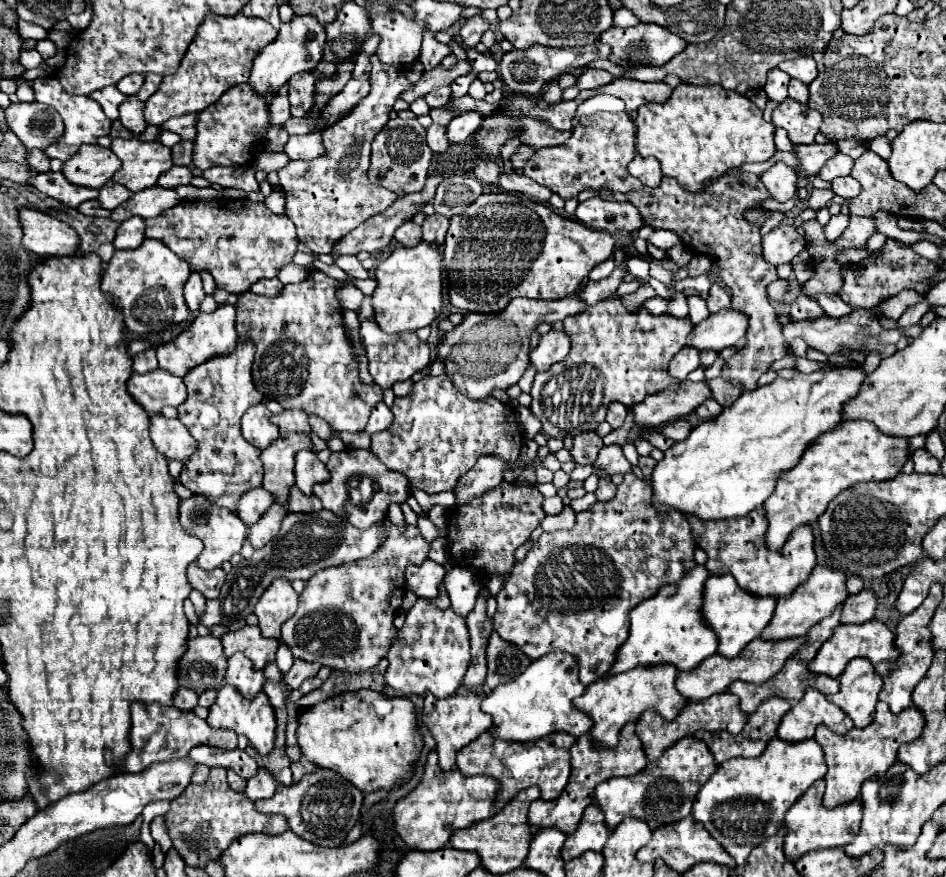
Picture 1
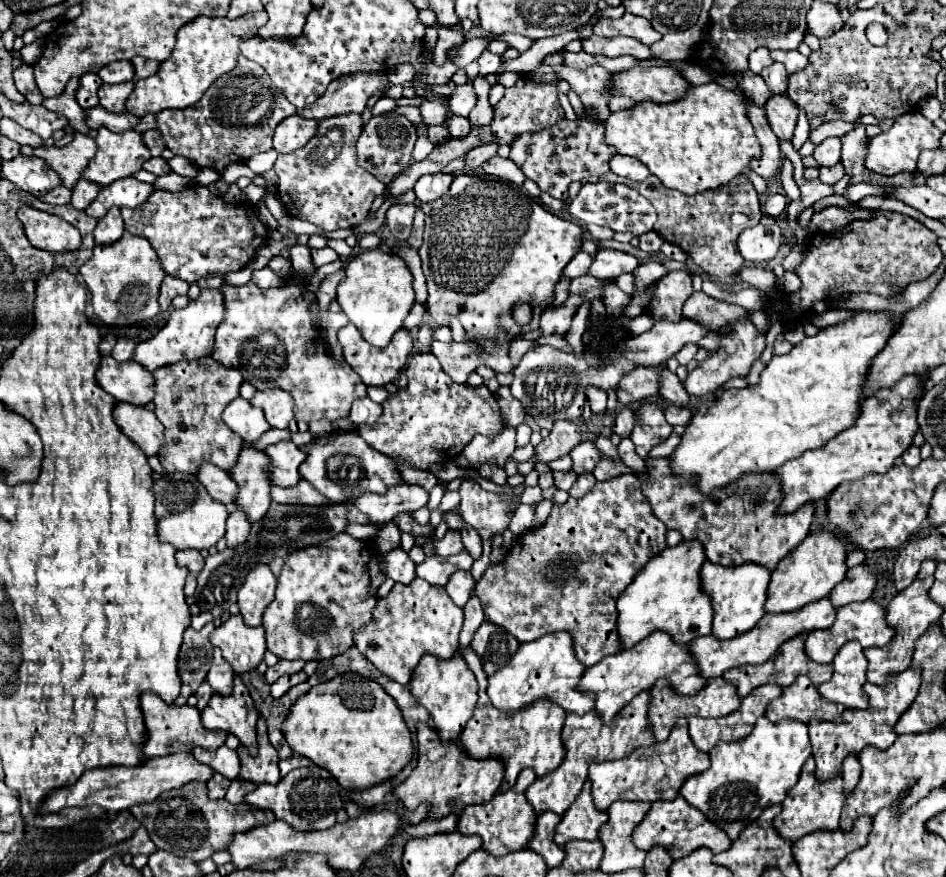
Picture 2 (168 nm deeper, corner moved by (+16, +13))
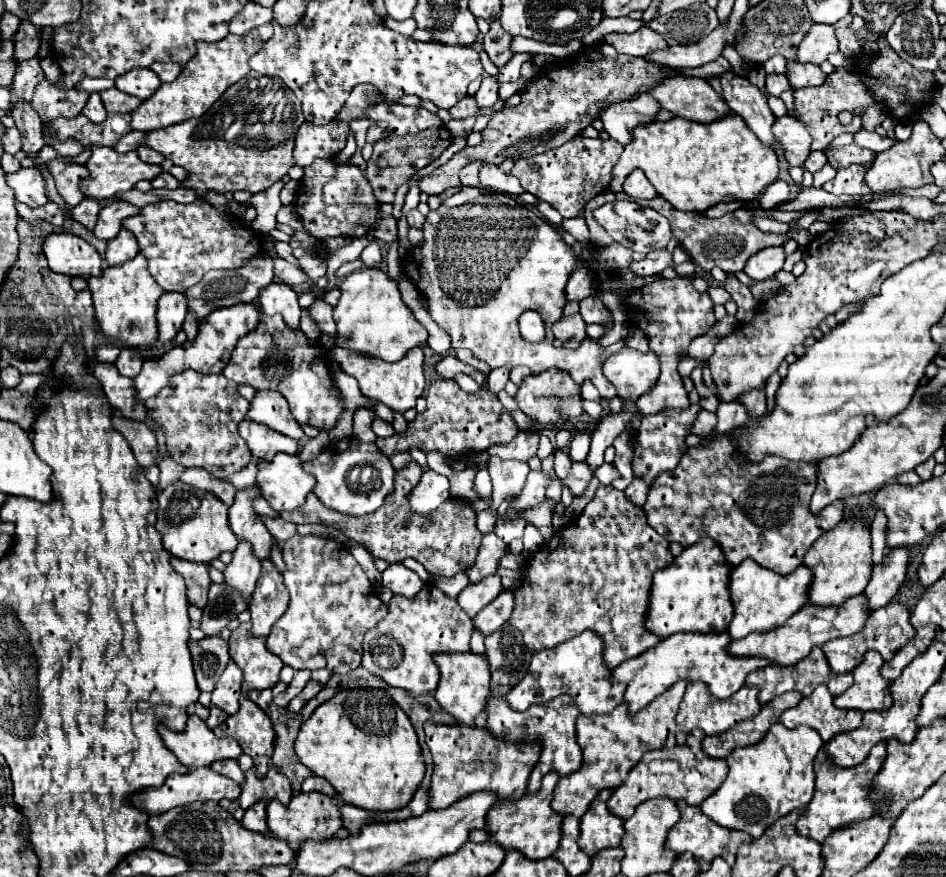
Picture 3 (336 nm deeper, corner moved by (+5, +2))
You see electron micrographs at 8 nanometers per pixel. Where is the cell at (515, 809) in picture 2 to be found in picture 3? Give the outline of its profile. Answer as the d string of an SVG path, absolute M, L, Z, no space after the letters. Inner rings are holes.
M551 772L543 778L537 794L525 794L523 798L519 798L519 802L497 802L487 816L487 828L491 840L501 844L503 848L515 848L523 852L531 860L543 860L553 856L553 852L559 848L561 842L561 822L563 822L563 816L555 814L555 810L551 808L551 798L557 780L559 774Z

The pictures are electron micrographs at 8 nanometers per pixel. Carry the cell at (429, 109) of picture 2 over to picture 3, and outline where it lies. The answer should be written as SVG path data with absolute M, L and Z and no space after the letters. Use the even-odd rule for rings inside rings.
M465 96L449 112L451 112L451 118L467 118L467 116L477 116L479 114L479 106L475 106L475 98L473 96Z

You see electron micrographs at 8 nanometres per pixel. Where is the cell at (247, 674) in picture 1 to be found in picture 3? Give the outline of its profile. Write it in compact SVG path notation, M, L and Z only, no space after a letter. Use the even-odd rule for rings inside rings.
M231 660L219 680L215 682L215 690L211 692L211 702L225 710L227 714L235 714L239 710L239 696L241 696L241 670L239 666Z

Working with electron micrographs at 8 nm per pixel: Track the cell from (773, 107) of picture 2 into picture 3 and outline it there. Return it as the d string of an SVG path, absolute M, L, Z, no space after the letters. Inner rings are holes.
M783 116L783 118L775 120L773 136L781 144L789 166L803 166L803 162L807 160L807 156L811 152L809 150L811 136L809 136L807 128L793 116Z

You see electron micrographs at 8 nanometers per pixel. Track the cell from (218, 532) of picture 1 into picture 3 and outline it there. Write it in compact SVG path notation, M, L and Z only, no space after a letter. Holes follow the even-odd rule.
M173 482L167 486L159 500L157 508L157 530L163 536L163 546L171 556L193 560L193 562L211 562L219 558L221 552L233 552L237 548L235 534L231 534L229 522L227 522L227 506L215 498L213 494L207 494L205 490L195 490L193 486L187 486L183 482Z

